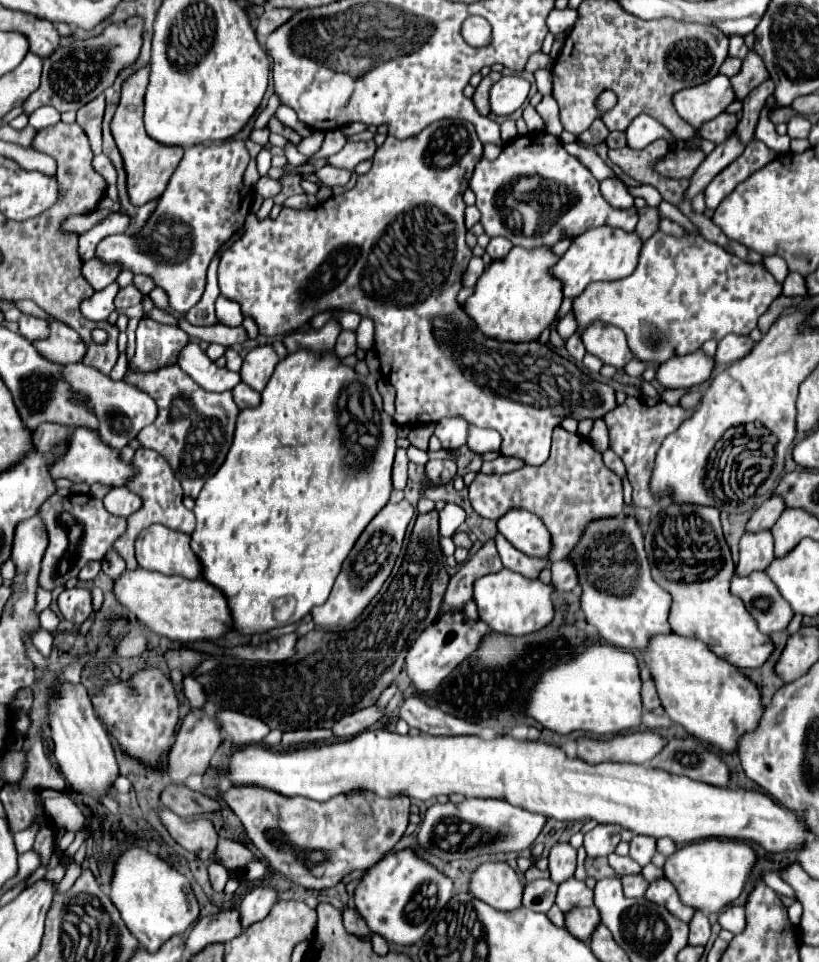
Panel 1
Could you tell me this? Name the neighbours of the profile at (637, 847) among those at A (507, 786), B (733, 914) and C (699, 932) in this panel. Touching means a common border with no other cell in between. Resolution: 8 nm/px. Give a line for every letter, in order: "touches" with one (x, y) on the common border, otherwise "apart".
A: touches (646, 836)
B: apart
C: apart

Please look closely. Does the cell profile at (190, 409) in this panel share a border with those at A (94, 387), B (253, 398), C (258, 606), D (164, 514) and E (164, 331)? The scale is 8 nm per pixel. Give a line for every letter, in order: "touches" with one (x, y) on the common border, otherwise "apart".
A: touches (150, 397)
B: touches (234, 401)
C: touches (224, 458)
D: touches (168, 465)
E: touches (153, 371)

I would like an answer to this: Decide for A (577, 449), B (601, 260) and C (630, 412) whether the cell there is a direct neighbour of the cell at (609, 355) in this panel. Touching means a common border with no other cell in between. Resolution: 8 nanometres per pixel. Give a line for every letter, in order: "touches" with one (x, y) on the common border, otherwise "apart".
A: apart
B: apart
C: apart

